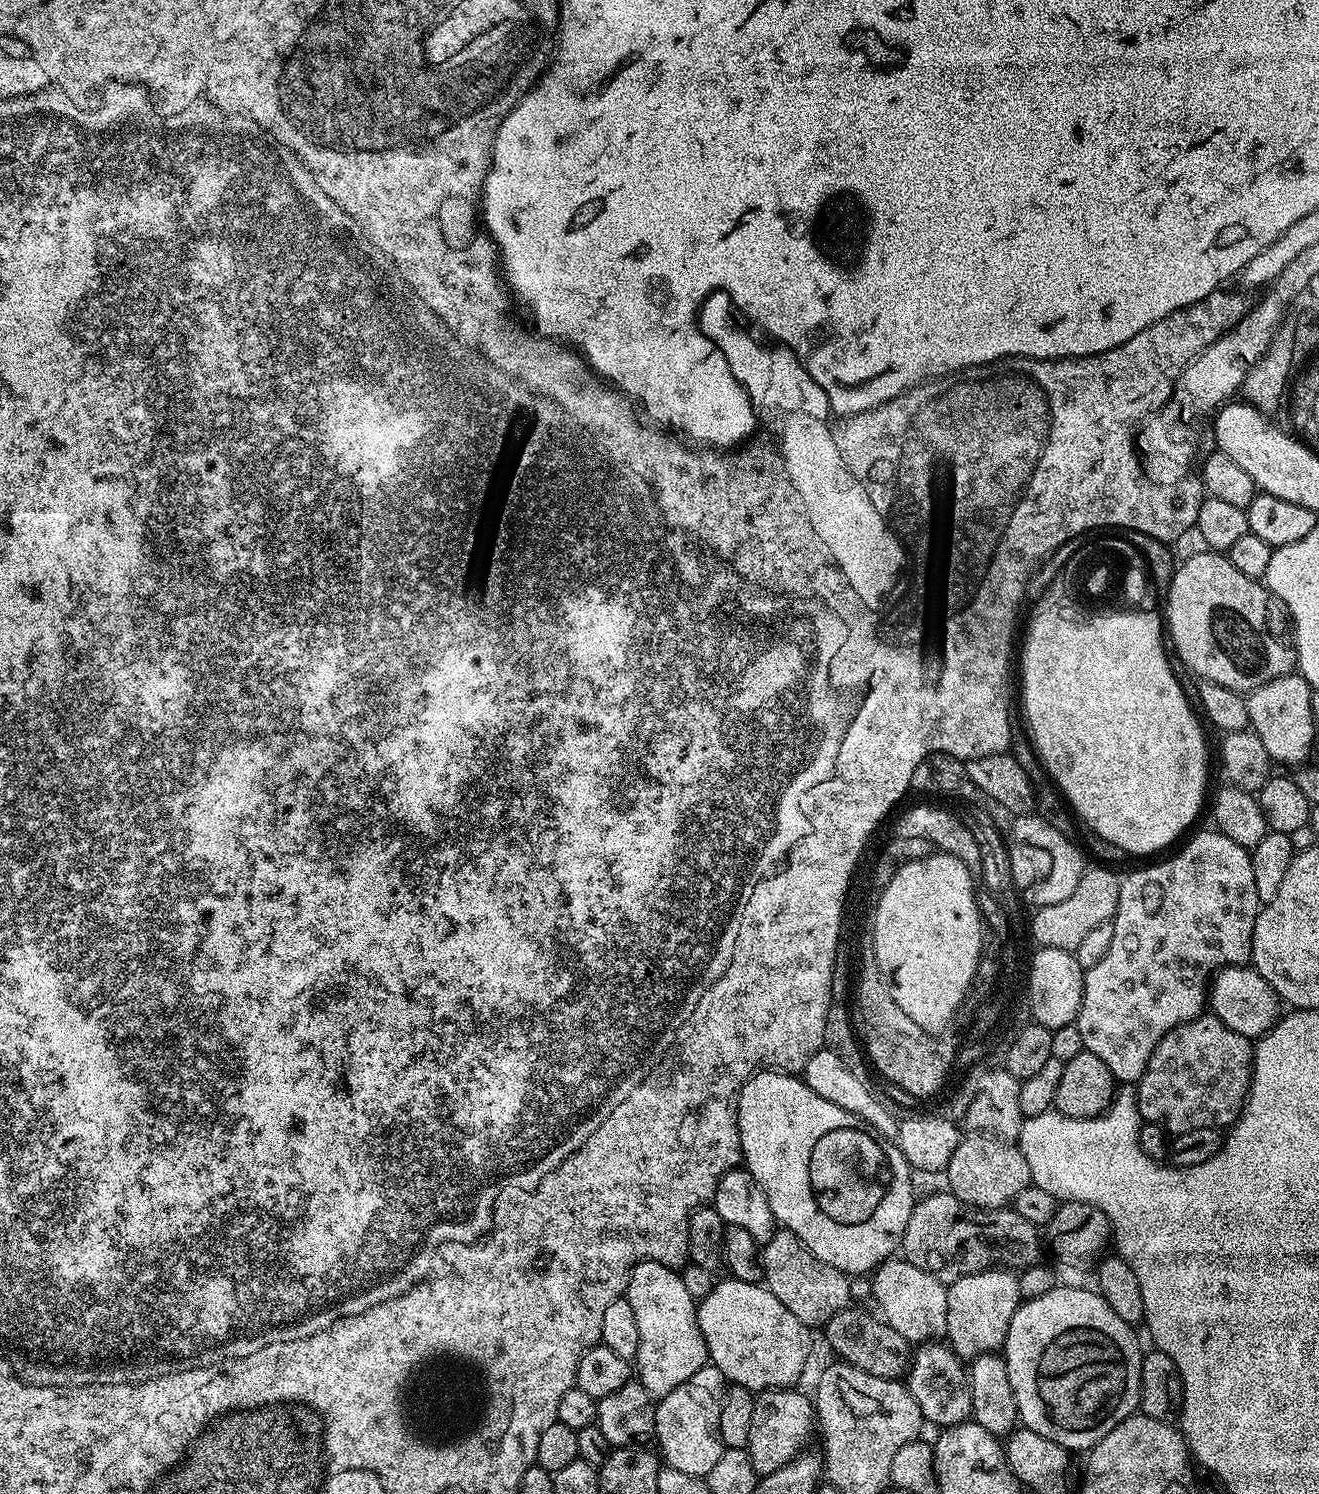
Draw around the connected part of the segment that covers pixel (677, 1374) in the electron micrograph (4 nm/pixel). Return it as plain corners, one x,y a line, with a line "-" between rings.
643,1260
634,1266
630,1274
630,1282
626,1298
630,1306
634,1306
634,1318
638,1321
638,1354
634,1361
634,1372
638,1375
638,1383
654,1398
670,1394
682,1382
686,1382
692,1374
702,1370
709,1363
708,1347
702,1338
702,1330
696,1317
697,1301
686,1291
679,1271
670,1266
662,1266
662,1262

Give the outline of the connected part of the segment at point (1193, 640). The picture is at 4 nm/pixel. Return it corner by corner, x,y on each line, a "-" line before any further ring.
1215,550
1203,551
1194,553
1185,564
1183,561
1177,567
1174,578
1166,589
1166,632
1171,647
1172,644
1176,647
1181,662
1190,671
1197,672
1201,681
1209,680
1241,694
1253,692
1266,682
1274,682
1274,678
1293,675
1296,668
1296,646
1288,609
1282,601
1273,597
1261,581
1246,578
1246,574
1234,570
1227,555

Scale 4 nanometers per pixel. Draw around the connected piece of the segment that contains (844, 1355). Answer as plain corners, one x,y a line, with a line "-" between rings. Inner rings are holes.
849,1306
834,1314
834,1318
823,1325
822,1332
843,1363
866,1370
866,1374
874,1374
874,1378
900,1380
907,1373
910,1363
909,1342
883,1319
873,1316
868,1312
859,1312
856,1306

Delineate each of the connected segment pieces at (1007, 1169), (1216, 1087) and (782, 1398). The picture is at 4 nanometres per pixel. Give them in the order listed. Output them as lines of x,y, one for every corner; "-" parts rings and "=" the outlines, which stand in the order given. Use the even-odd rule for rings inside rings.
965,1135
958,1150
954,1150
954,1158
950,1158
946,1171
949,1176
948,1191
971,1208
1007,1208
1018,1194
1022,1194
1022,1190
1026,1190
1033,1183
1032,1167
1026,1166
1023,1151
1015,1143
1002,1140
999,1136
=
1201,1014
1190,1023
1170,1030
1170,1034
1166,1034
1166,1038
1162,1038
1162,1042
1158,1042
1158,1046
1146,1066
1144,1077
1135,1085
1134,1091
1136,1093
1136,1106
1139,1119
1150,1124
1157,1124
1159,1128
1164,1129
1165,1133
1168,1134
1186,1134
1186,1130
1202,1130
1203,1128
1227,1129
1229,1126
1235,1124
1240,1116
1240,1111
1244,1109
1244,1104
1248,1100
1248,1090
1252,1086
1253,1055
1254,1044
1249,1037
1238,1034
1234,1030
1230,1030
1220,1019
1211,1014
=
769,1388
754,1399
754,1415
750,1417
750,1438
747,1453
757,1477
782,1470
795,1456
809,1447
808,1439
814,1436
814,1404
804,1392
791,1388

